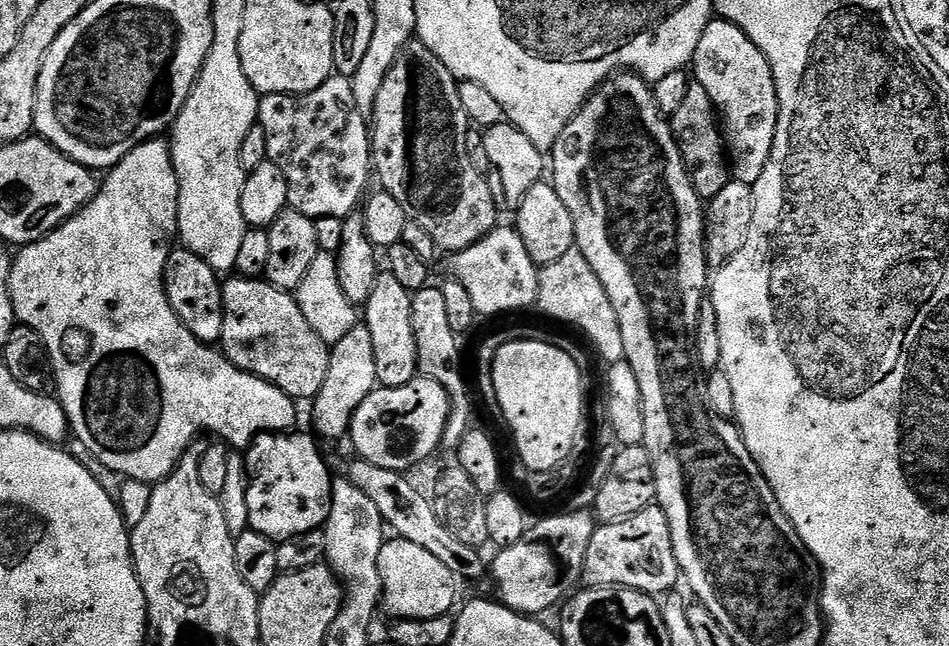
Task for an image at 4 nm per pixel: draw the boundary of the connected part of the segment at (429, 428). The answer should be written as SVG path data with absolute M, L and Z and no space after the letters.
M421 375L406 386L374 391L358 406L352 419L350 441L361 460L400 473L428 460L444 443L444 427L448 424L450 401L448 392L436 380Z

